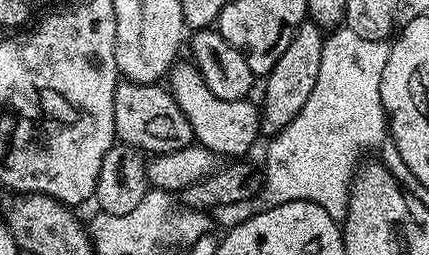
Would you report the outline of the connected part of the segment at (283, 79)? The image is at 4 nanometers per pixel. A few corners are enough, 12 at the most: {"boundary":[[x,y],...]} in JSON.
{"boundary":[[306,21],[263,80],[260,129],[277,135],[318,81],[325,32]]}

